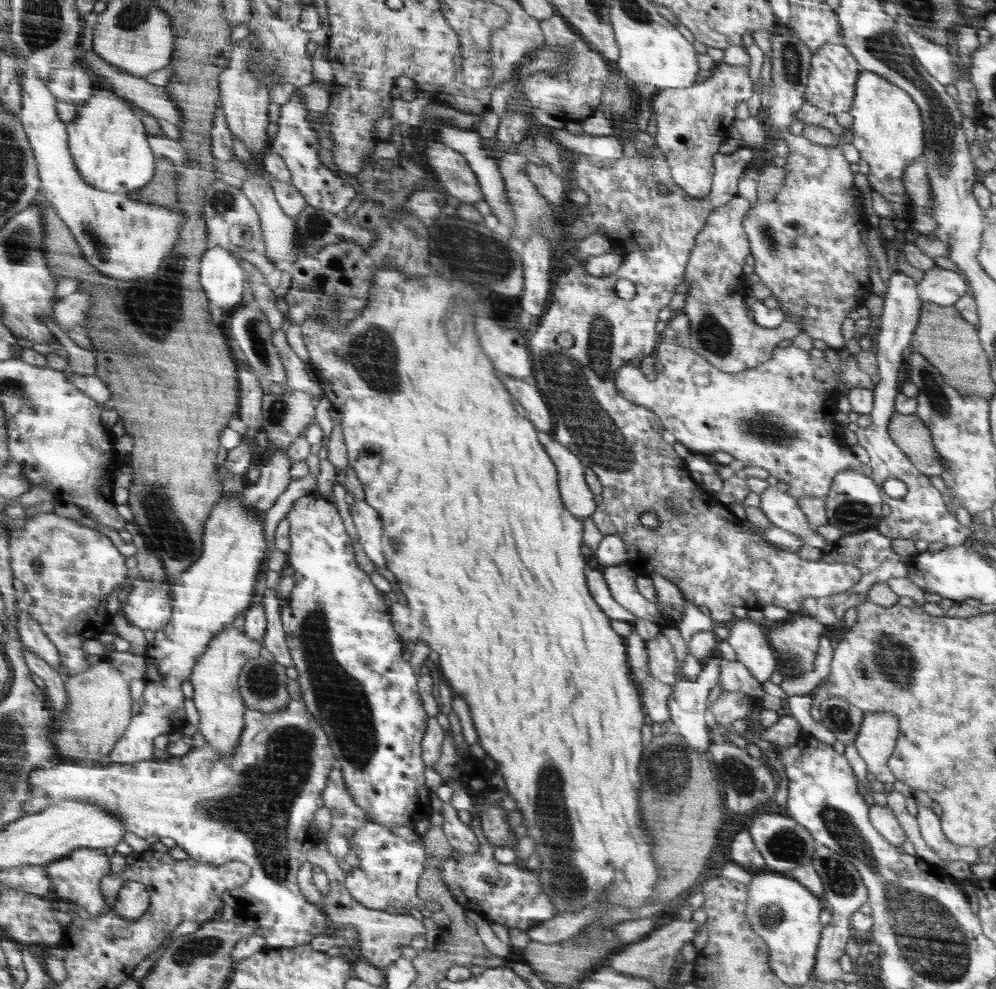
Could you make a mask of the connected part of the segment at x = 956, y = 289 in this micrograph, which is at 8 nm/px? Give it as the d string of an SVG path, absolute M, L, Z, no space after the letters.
M934 267L924 273L918 290L921 304L952 306L968 294L972 286L964 284L964 279L956 271Z

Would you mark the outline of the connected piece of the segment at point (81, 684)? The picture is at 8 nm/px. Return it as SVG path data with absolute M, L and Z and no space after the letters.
M102 659L97 665L67 682L70 706L56 718L60 730L55 735L57 752L74 762L107 762L134 720L134 695L126 675L112 663Z

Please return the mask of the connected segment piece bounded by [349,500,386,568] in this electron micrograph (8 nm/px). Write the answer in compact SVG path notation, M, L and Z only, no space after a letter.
M365 500L349 505L349 512L358 531L358 541L368 558L380 568L386 568L386 559L382 553L382 520L378 510L369 506Z

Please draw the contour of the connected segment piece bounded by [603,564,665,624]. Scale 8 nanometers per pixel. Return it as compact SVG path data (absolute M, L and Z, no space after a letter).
M627 564L609 566L603 575L614 601L632 611L635 618L646 618L656 624L664 622L663 614L655 604L639 594L638 576L631 567Z

